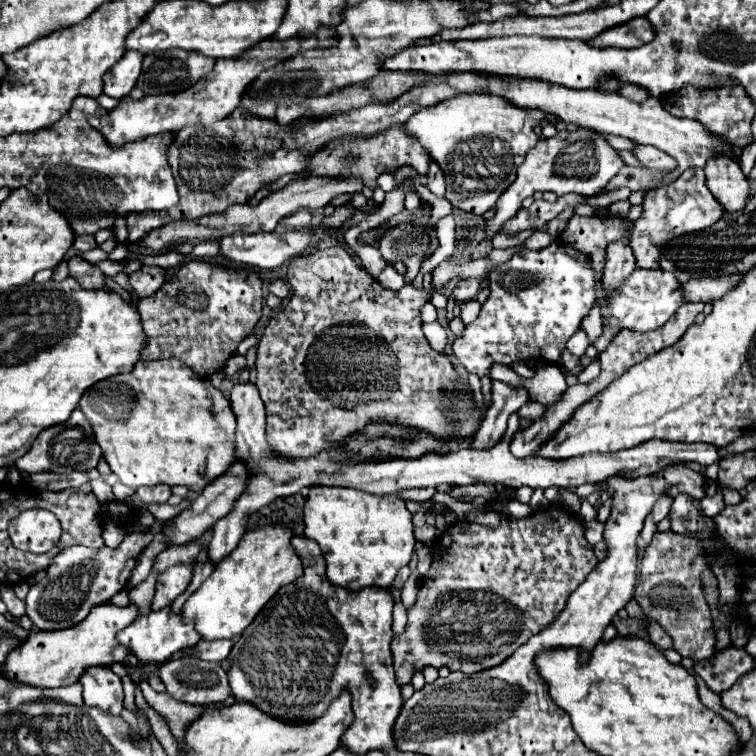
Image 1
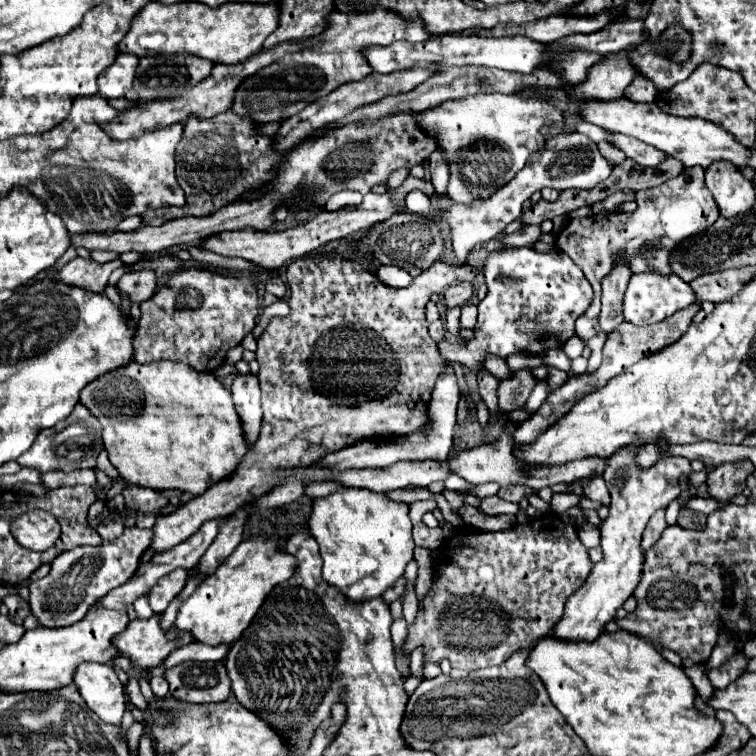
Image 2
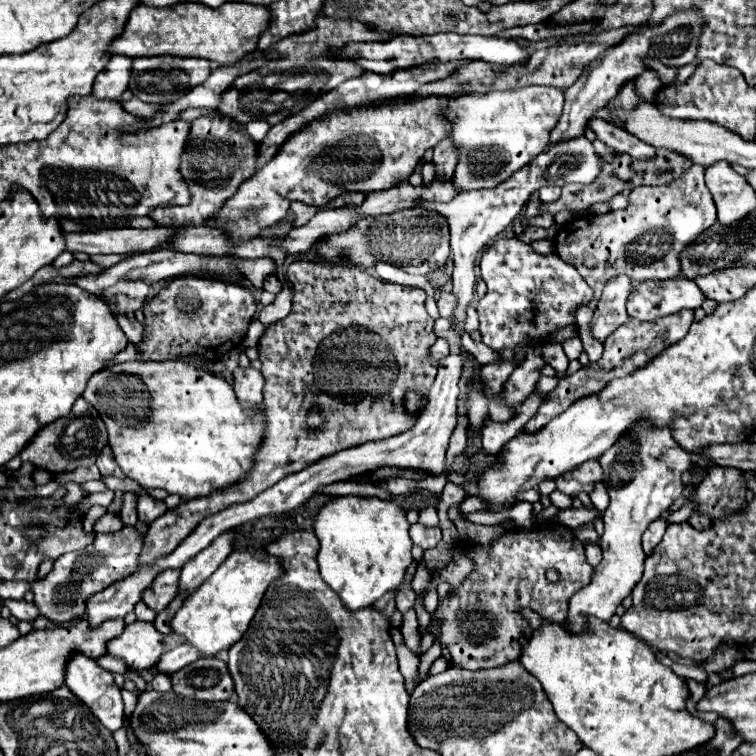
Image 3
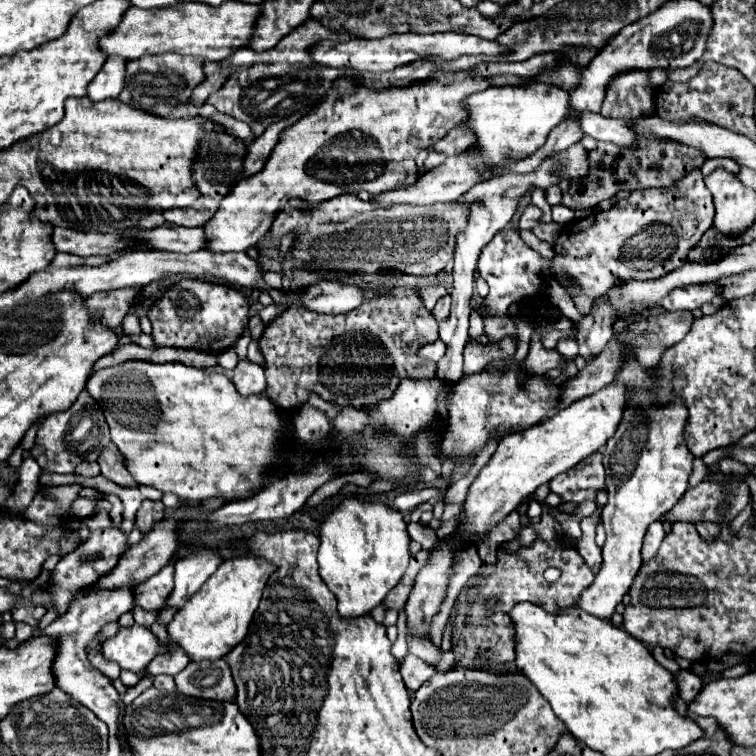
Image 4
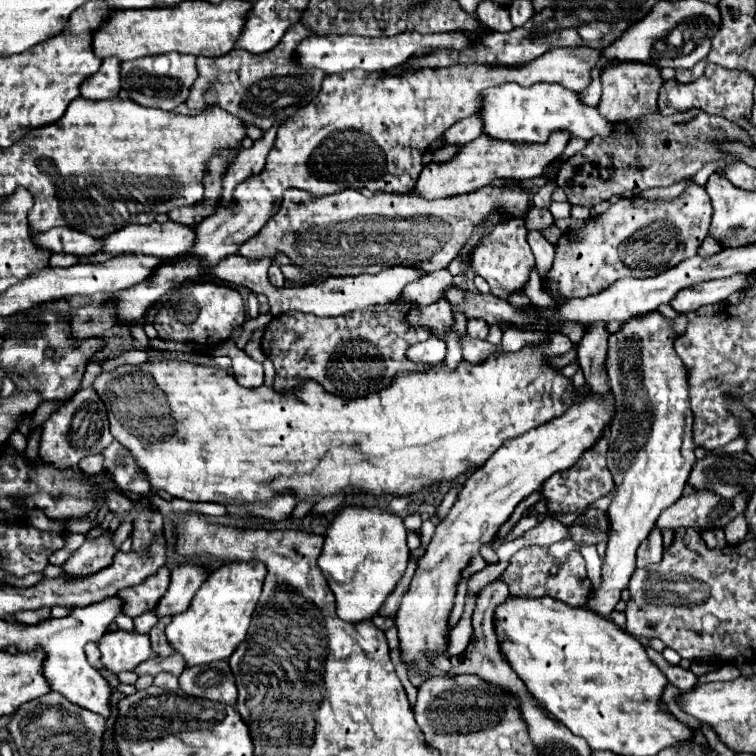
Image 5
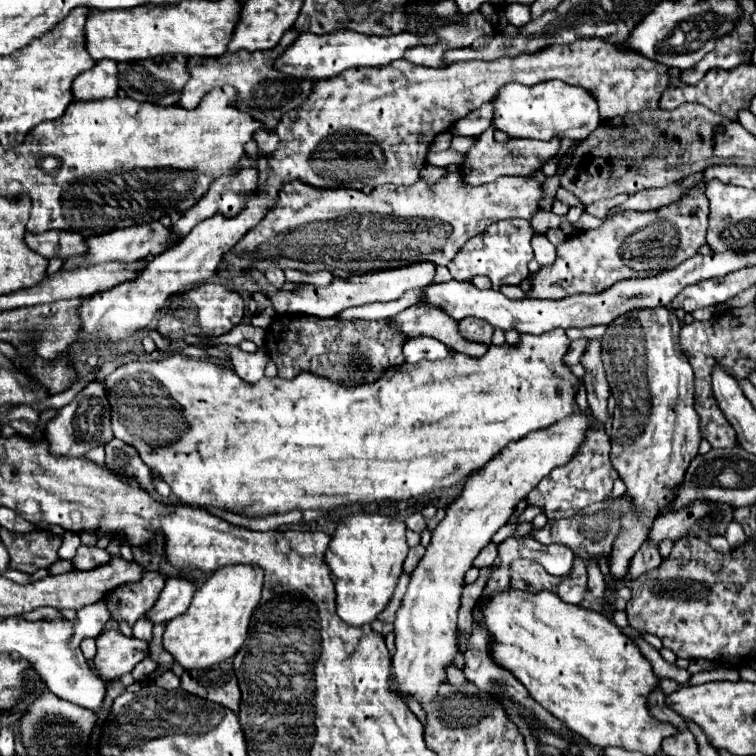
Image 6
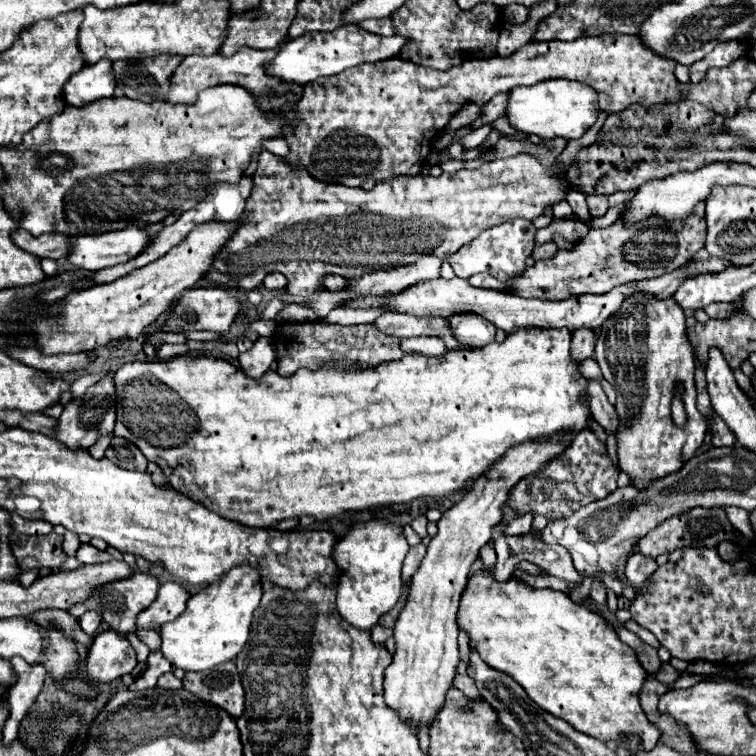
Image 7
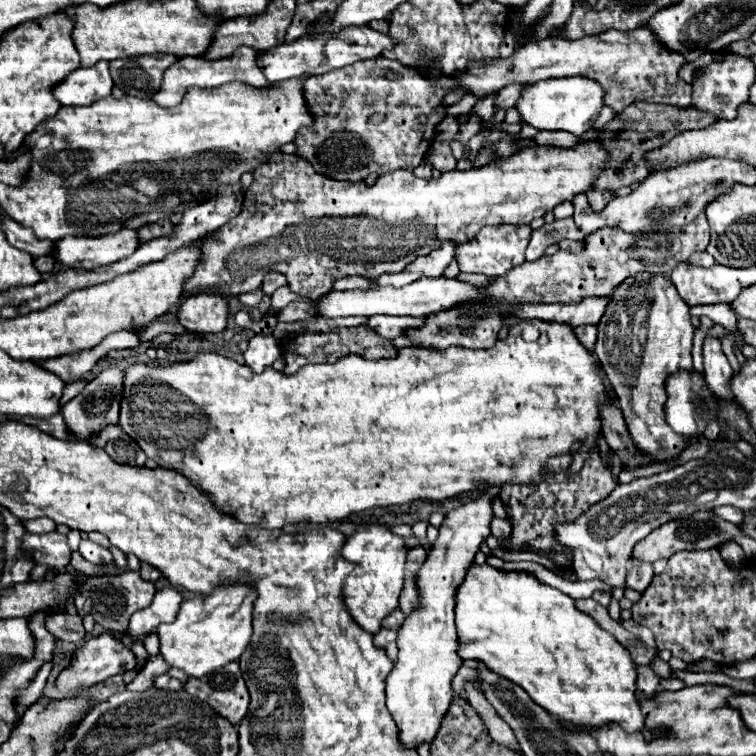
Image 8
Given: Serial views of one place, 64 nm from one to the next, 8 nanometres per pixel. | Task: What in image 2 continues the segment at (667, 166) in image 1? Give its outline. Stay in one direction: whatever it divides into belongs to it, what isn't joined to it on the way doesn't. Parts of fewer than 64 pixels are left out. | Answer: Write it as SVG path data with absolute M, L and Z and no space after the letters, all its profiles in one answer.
M612 134L614 136L614 142L620 150L626 152L628 158L632 158L634 162L638 162L640 166L656 166L660 162L666 160L666 154L656 150L654 146L648 146L636 138L628 138L628 136L622 136L622 134Z

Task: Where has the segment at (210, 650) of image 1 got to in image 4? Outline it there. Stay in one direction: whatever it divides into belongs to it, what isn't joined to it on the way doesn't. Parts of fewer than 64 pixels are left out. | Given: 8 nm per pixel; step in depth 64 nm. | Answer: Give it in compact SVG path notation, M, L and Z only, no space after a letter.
M176 648L176 650L172 650L172 652L166 652L166 654L156 656L146 670L148 670L148 674L152 674L152 676L156 676L156 674L176 676L188 662L190 662L190 660L188 660L186 652L184 652L182 648Z

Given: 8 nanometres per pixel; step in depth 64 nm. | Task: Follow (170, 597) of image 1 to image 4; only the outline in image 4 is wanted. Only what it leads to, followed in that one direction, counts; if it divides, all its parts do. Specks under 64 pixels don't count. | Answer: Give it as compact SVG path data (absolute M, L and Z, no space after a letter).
M166 564L156 576L148 578L146 582L142 582L136 592L134 592L134 598L136 598L136 604L142 606L144 610L162 610L172 588L174 588L174 564Z

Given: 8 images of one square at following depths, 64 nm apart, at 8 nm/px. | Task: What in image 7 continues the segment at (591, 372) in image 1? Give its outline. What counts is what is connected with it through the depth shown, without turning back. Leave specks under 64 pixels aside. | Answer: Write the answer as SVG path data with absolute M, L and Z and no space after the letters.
M696 204L696 212L688 220L660 220L648 216L640 224L624 224L616 220L612 226L602 230L590 230L572 250L558 250L550 260L538 260L526 268L522 276L512 278L514 292L522 298L540 300L568 300L580 294L604 294L614 286L628 284L634 280L656 278L684 266L694 254L704 248L706 240L706 218L704 204Z

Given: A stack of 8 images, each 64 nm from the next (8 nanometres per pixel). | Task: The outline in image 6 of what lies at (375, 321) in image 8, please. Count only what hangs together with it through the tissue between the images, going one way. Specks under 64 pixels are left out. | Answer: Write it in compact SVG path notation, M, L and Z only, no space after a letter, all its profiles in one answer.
M412 306L392 318L392 324L404 328L408 336L432 336L444 342L448 348L462 352L466 356L484 356L488 344L476 344L472 340L464 340L460 330L456 328L456 320L446 312L440 312L432 306Z

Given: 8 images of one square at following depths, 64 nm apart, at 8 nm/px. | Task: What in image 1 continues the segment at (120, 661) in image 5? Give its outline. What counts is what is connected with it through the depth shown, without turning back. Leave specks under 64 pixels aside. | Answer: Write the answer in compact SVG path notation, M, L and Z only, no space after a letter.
M166 606L162 610L150 610L146 616L138 616L130 626L126 626L120 634L118 640L132 650L132 654L140 662L166 662L172 654L176 654L182 648L194 646L200 642L200 634L194 630L192 622L186 622L182 614L174 614L172 606Z

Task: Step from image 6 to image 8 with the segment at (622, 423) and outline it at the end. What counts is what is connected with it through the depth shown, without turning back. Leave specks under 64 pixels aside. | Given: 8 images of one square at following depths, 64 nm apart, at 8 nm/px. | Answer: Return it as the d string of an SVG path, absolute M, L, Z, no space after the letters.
M662 274L644 284L630 278L614 288L612 296L614 300L598 324L594 354L618 396L618 408L624 414L636 452L648 458L654 456L656 462L672 462L690 446L690 440L672 432L664 420L664 404L668 396L666 378L680 370L694 370L690 354L694 326L690 322L688 304L678 296L674 284Z

